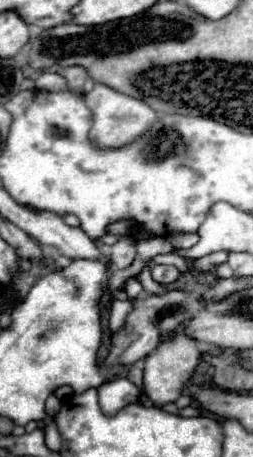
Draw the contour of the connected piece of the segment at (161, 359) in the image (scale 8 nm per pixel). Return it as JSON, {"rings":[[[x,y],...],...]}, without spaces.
{"rings":[[[179,326],[173,334],[171,340],[165,340],[161,342],[161,346],[149,354],[145,358],[145,374],[143,374],[143,392],[151,398],[151,402],[155,406],[163,406],[163,404],[169,404],[169,402],[175,402],[181,394],[183,394],[183,388],[185,384],[191,380],[195,368],[197,368],[197,362],[199,362],[199,356],[201,356],[201,350],[199,350],[199,342],[189,338],[183,328]]]}

